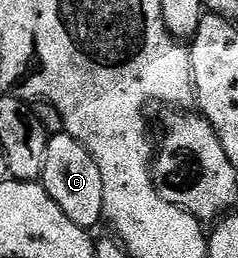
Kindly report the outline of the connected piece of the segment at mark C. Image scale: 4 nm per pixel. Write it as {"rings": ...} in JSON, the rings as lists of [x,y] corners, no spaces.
{"rings":[[[58,131],[50,136],[47,147],[47,163],[43,167],[40,183],[45,186],[47,195],[51,195],[51,199],[55,199],[59,211],[63,211],[63,215],[67,215],[67,219],[71,219],[71,223],[75,223],[86,231],[93,231],[97,224],[102,224],[105,216],[103,211],[103,175],[99,175],[97,161],[89,154],[87,147],[83,147],[83,143],[79,143],[69,133]]]}

